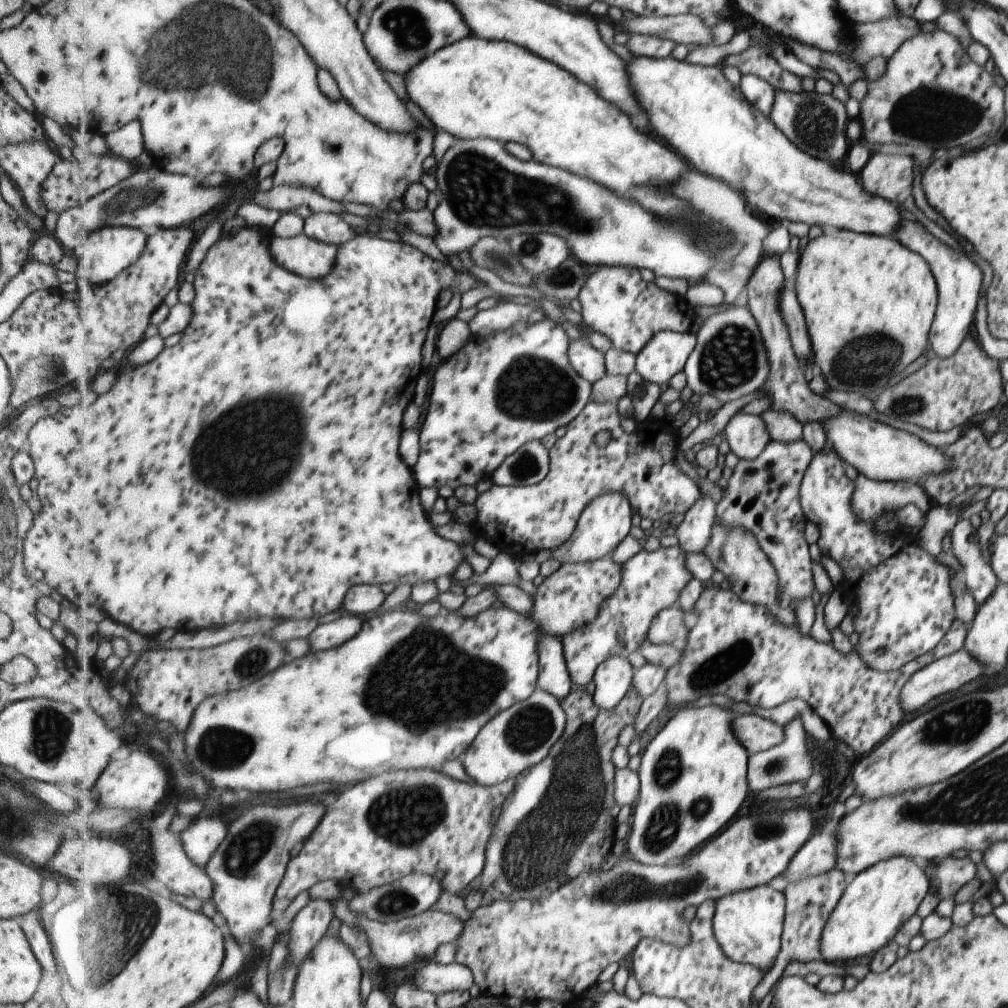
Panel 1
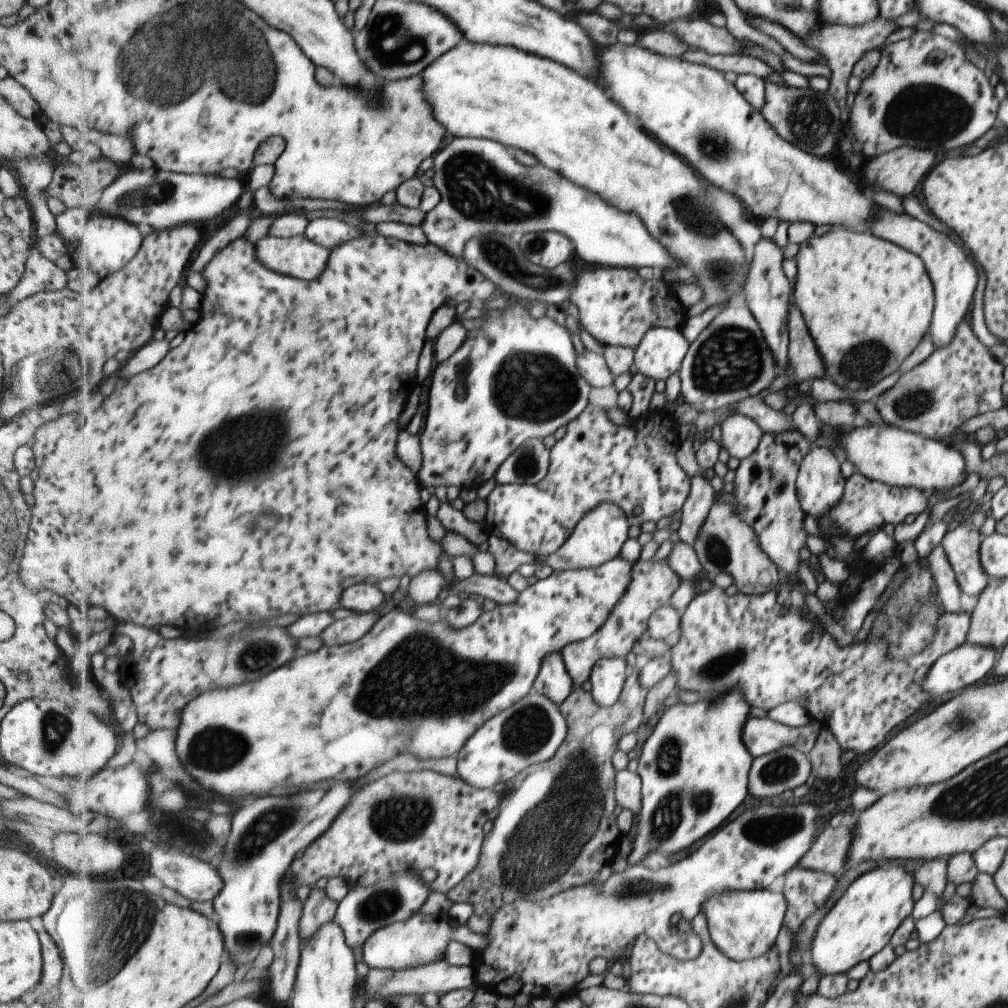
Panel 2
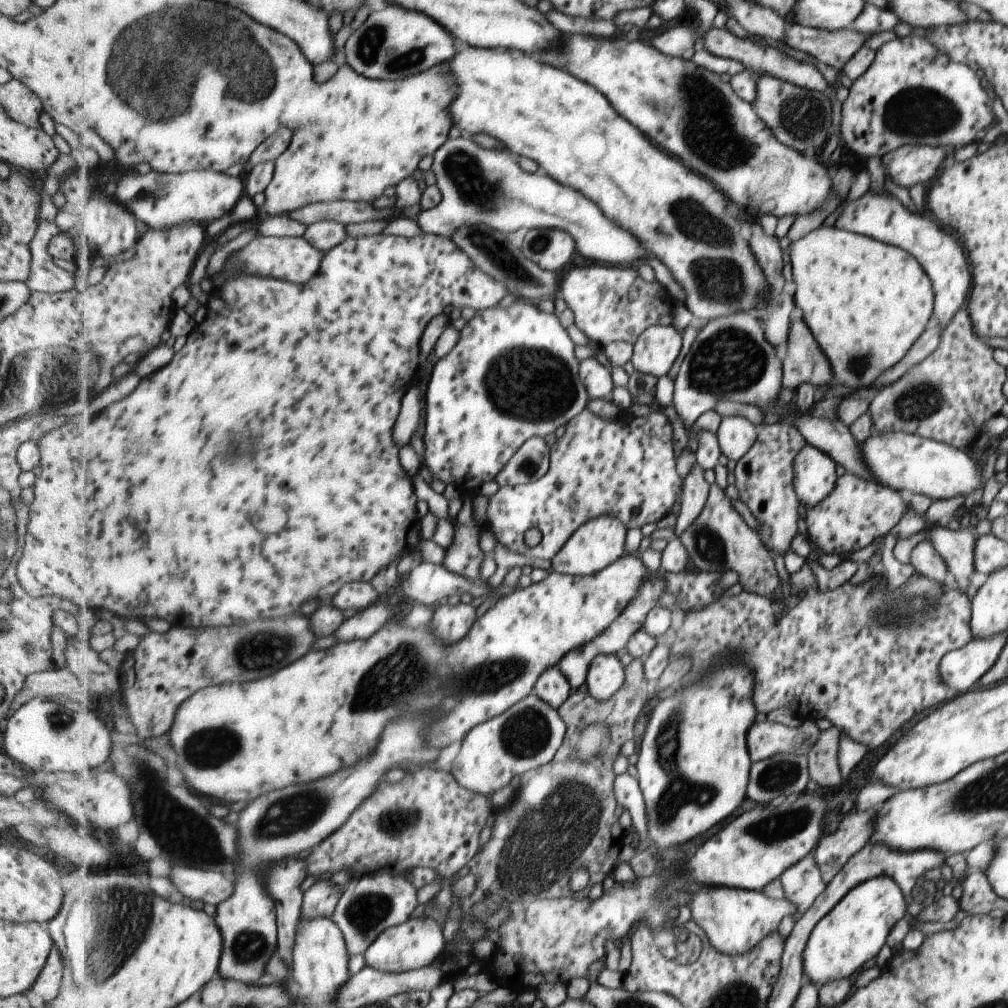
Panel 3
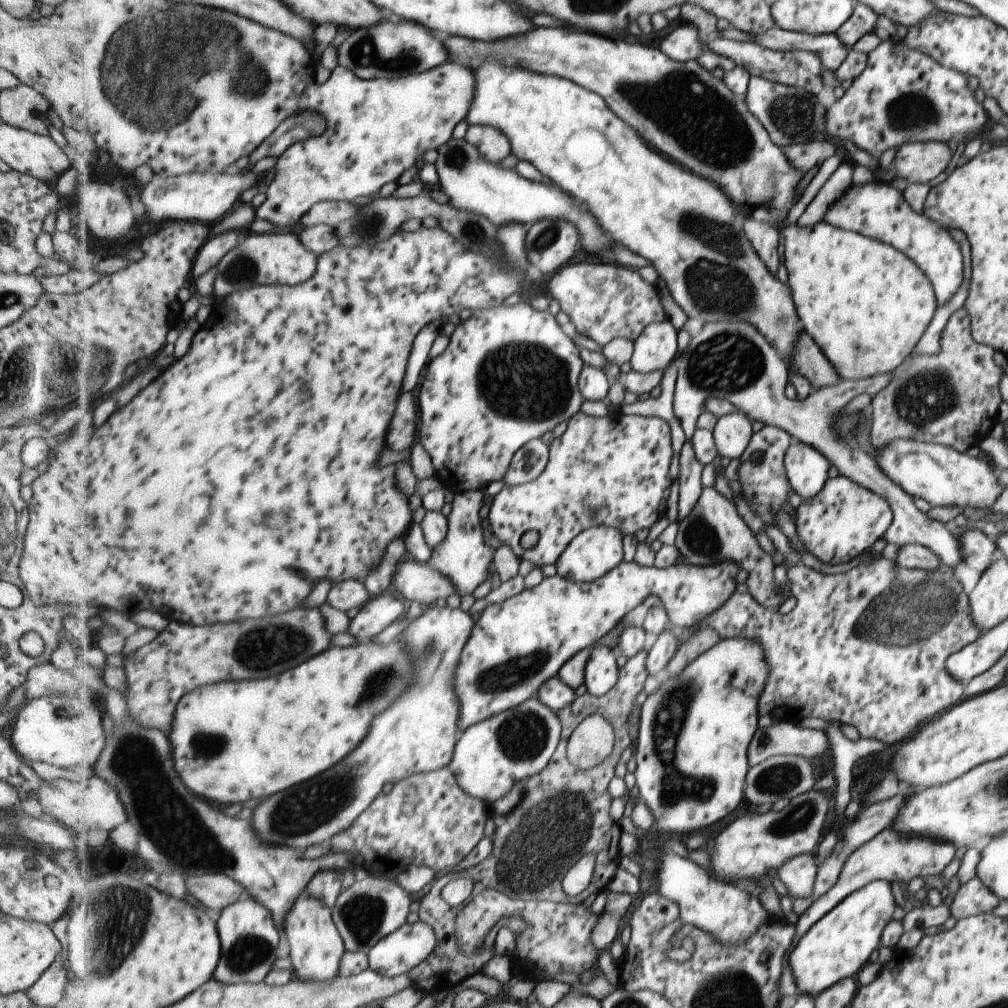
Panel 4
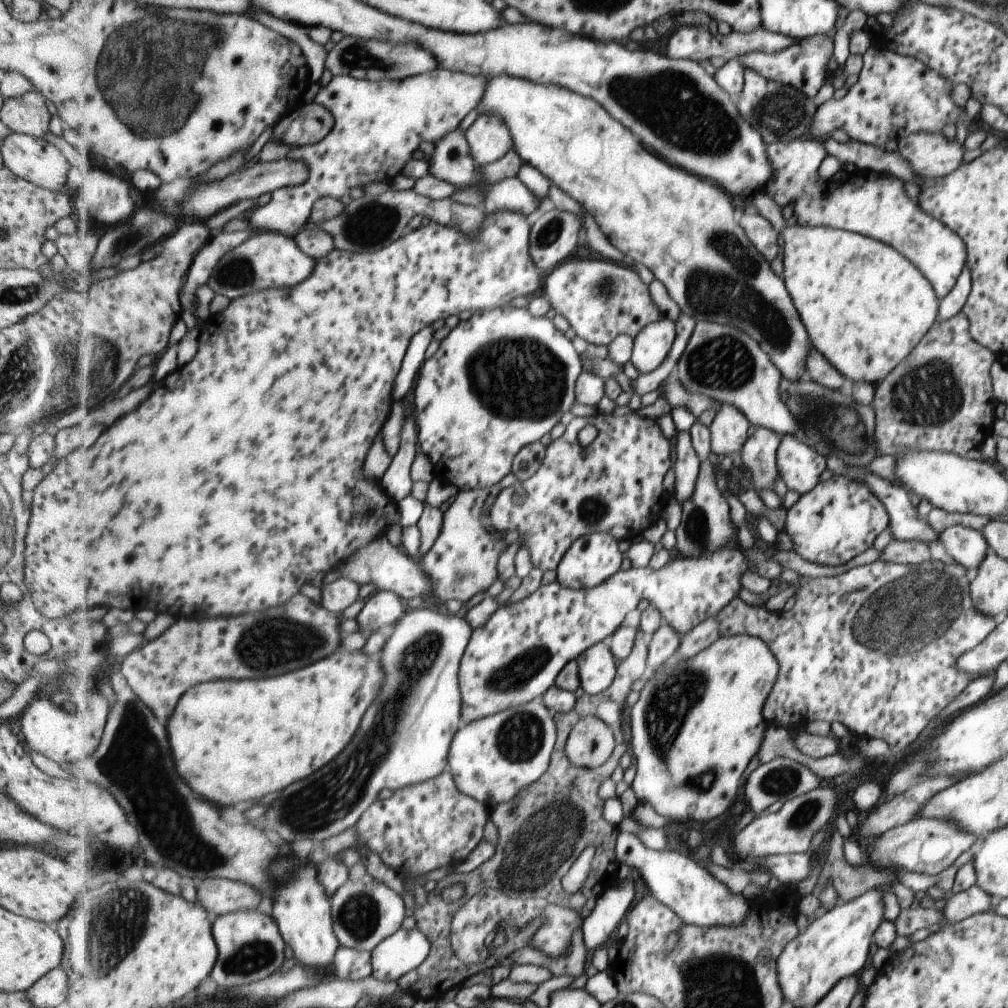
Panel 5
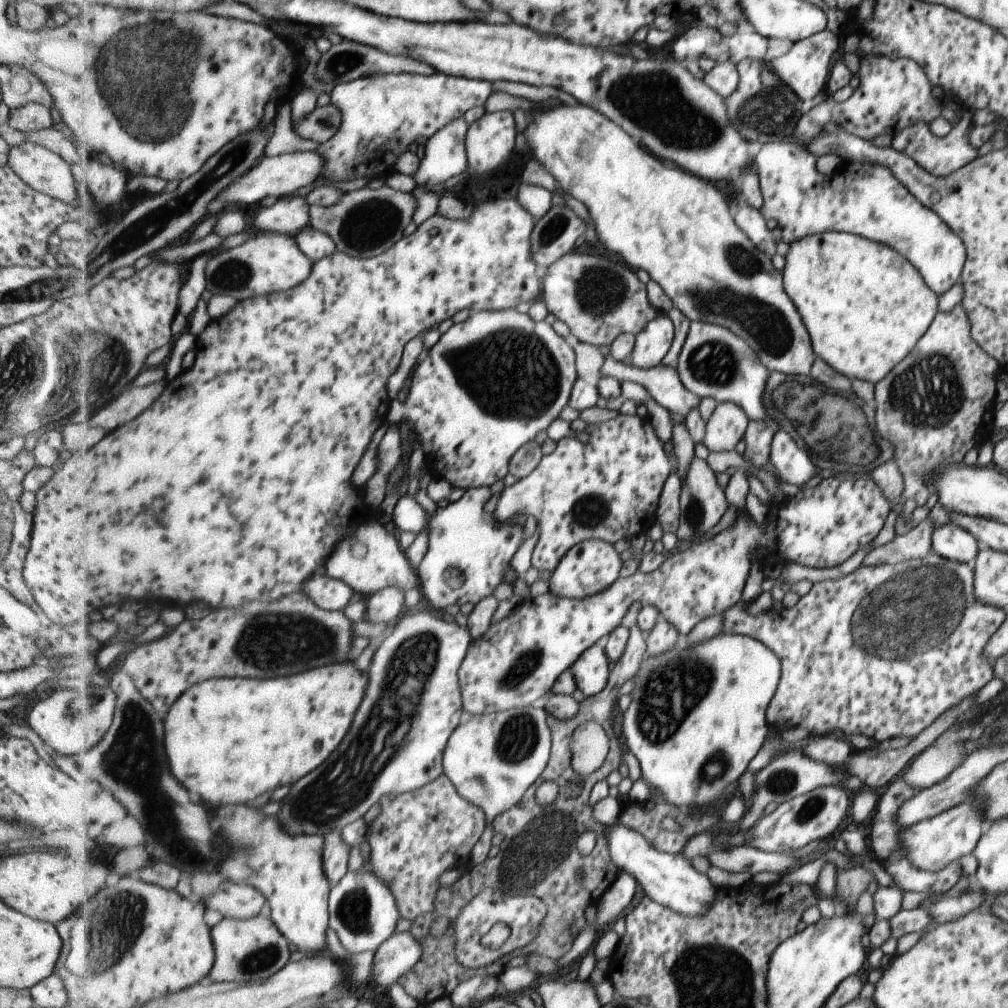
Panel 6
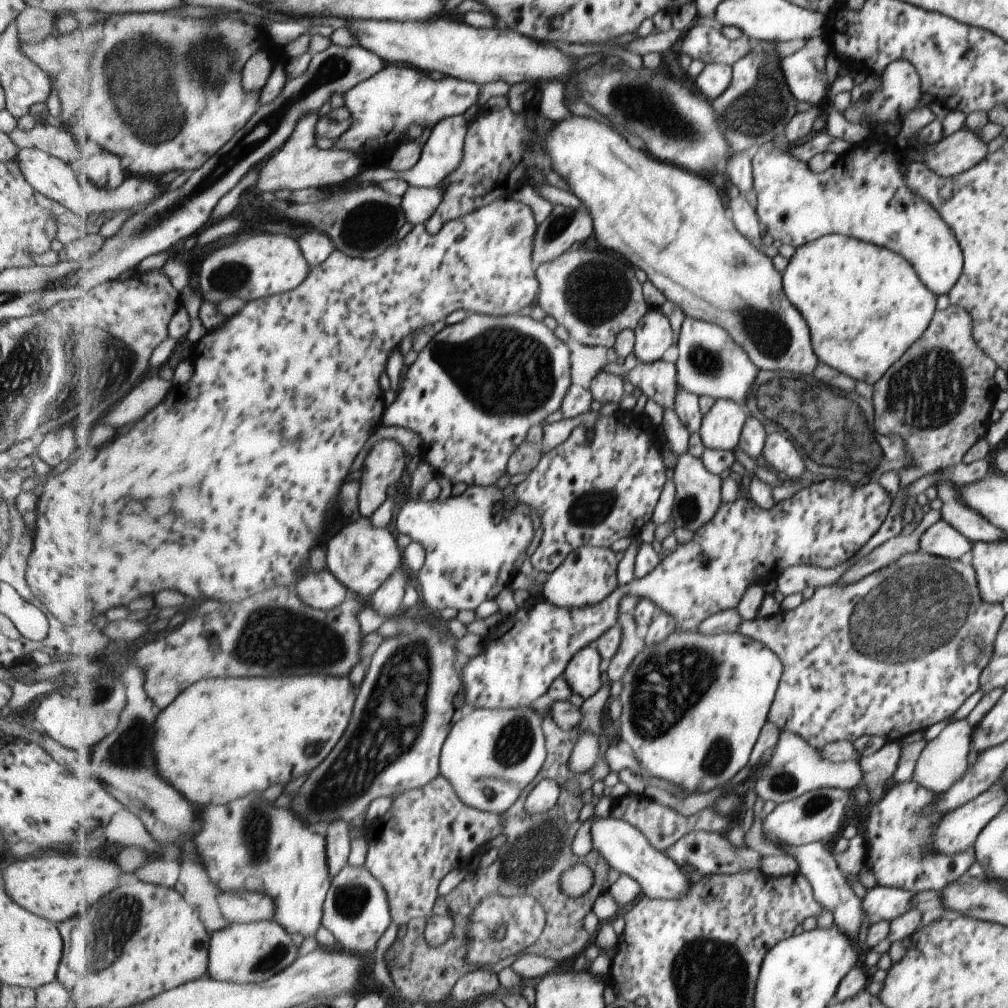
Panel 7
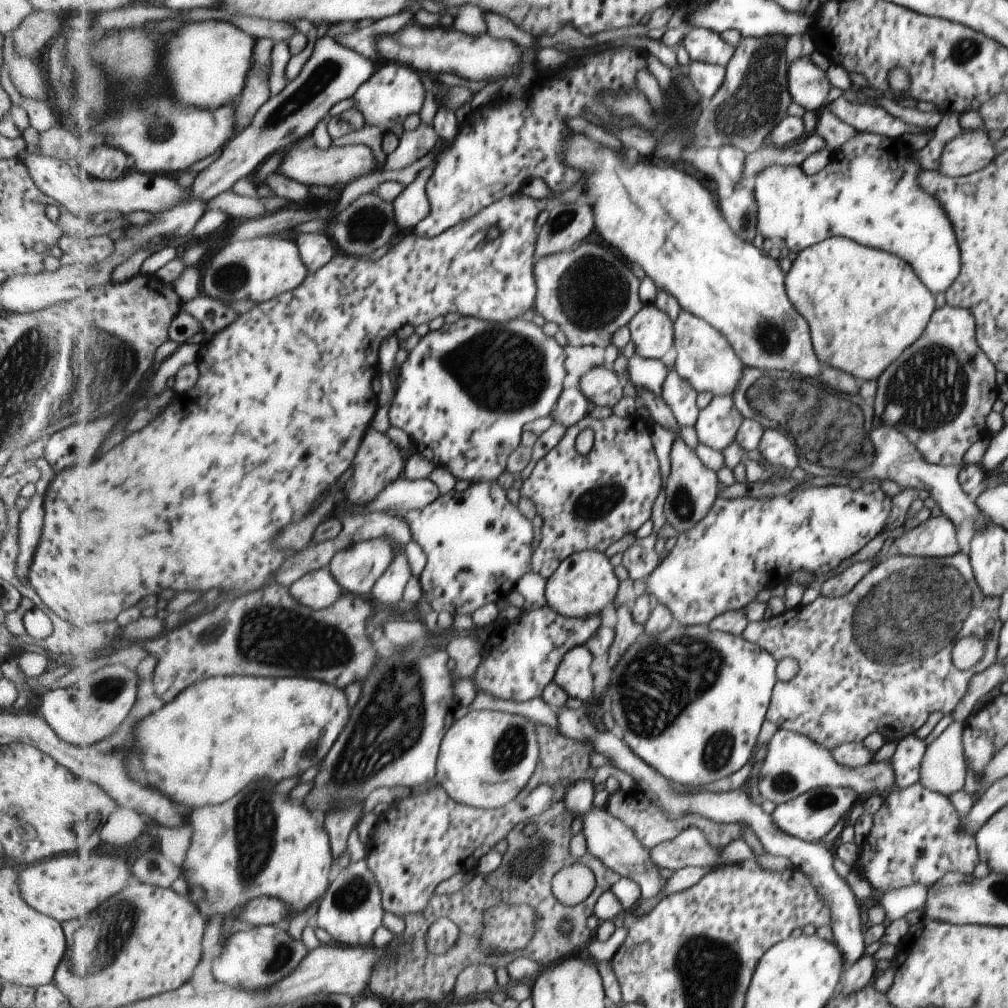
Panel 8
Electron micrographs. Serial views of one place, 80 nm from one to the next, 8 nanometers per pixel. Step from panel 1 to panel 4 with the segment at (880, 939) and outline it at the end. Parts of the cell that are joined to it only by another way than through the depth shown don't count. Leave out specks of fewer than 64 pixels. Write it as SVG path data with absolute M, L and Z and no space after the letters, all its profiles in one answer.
M886 880L871 881L848 894L817 922L814 922L786 953L786 965L794 977L796 990L808 997L817 996L837 981L856 976L869 954L880 942L883 927L892 918L895 901Z

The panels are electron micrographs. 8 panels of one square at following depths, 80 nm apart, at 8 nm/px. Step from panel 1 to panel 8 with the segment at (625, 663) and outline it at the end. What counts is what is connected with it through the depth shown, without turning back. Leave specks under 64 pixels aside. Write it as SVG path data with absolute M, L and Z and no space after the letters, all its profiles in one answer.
M586 645L569 650L569 653L565 654L565 658L563 658L563 664L559 666L559 672L555 674L554 682L559 682L559 686L563 686L563 690L567 690L570 697L587 703L593 697L593 692L595 692L595 680L593 680L595 672L593 667L591 674L591 662L593 663L594 657L591 648Z

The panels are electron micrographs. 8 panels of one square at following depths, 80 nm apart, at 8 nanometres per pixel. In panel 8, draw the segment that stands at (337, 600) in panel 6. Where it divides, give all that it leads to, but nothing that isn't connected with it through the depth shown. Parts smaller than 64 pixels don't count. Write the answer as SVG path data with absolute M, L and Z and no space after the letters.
M321 568L303 576L289 588L291 596L304 606L314 610L324 610L333 606L345 592L335 580L330 568Z

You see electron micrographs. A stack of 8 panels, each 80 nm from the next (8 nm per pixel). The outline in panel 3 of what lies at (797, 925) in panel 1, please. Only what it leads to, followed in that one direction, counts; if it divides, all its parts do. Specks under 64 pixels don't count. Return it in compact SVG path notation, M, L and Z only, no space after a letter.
M806 854L801 860L794 862L779 876L779 880L785 899L796 904L796 912L792 914L794 920L813 905L827 884L821 877L812 854Z

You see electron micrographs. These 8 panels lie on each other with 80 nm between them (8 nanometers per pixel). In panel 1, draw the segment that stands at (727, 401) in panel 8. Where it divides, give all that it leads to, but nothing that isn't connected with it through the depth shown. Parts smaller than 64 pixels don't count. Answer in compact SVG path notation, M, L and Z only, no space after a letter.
M735 414L723 430L730 451L741 459L751 460L771 442L767 426L757 415Z

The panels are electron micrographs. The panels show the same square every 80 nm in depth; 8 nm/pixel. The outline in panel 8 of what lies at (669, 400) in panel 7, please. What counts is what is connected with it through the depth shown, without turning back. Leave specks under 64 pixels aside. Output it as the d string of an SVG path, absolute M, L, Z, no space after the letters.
M635 354L628 360L629 380L634 386L643 386L645 390L663 396L663 384L667 382L667 376L671 368L663 360L647 359Z

